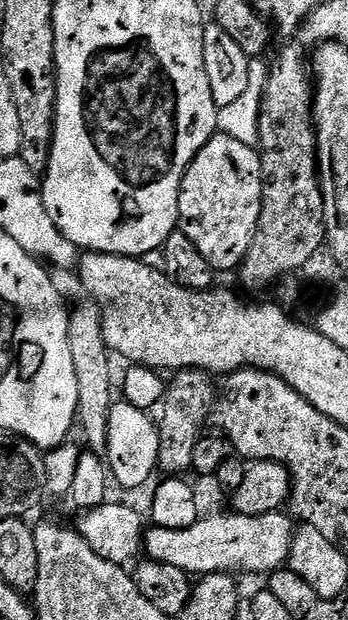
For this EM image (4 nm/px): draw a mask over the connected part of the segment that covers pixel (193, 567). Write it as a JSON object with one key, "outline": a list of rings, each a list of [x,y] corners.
{"outline":[[[280,509],[268,510],[265,513],[256,512],[232,512],[233,514],[209,514],[206,516],[198,517],[196,522],[191,522],[183,526],[159,526],[156,524],[150,525],[144,531],[143,534],[143,546],[150,555],[154,557],[160,557],[165,561],[175,563],[179,568],[183,568],[185,573],[190,576],[204,576],[212,572],[222,571],[224,568],[233,568],[229,566],[242,566],[245,570],[265,570],[264,572],[272,572],[278,568],[284,567],[286,565],[289,556],[289,545],[293,542],[293,531],[295,529],[295,522],[292,522],[287,515],[283,514]]]}

